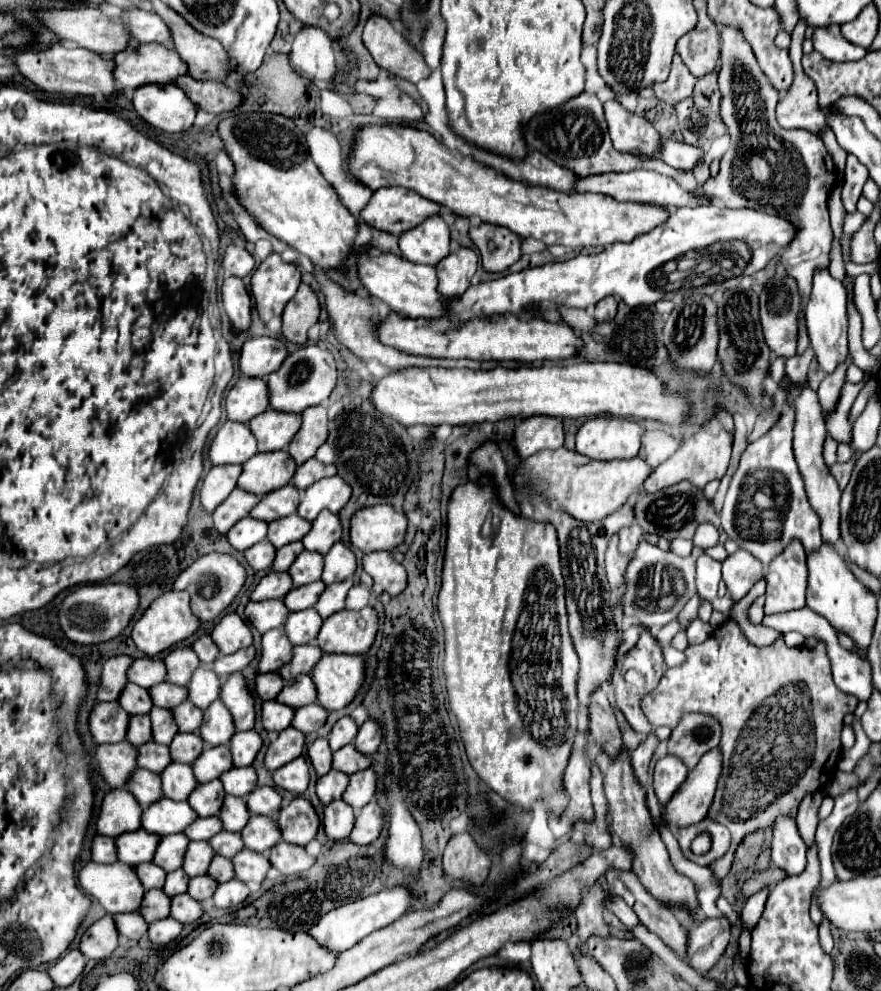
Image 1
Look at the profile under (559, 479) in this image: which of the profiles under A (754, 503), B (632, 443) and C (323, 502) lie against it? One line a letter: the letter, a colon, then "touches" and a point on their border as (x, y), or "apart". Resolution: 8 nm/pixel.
A: apart
B: touches (603, 460)
C: apart

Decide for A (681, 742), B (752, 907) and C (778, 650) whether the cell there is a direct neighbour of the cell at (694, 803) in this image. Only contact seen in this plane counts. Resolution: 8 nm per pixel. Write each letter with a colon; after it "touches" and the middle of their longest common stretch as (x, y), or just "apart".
A: touches (702, 756)
B: apart
C: touches (717, 781)

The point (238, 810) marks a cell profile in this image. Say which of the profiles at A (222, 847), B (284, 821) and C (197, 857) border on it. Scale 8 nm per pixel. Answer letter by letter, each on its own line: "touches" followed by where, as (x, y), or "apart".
A: touches (231, 831)
B: apart
C: apart

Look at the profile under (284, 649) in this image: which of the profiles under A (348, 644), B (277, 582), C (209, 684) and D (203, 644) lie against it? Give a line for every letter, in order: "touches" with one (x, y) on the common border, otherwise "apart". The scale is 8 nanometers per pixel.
A: apart
B: apart
C: apart
D: apart

